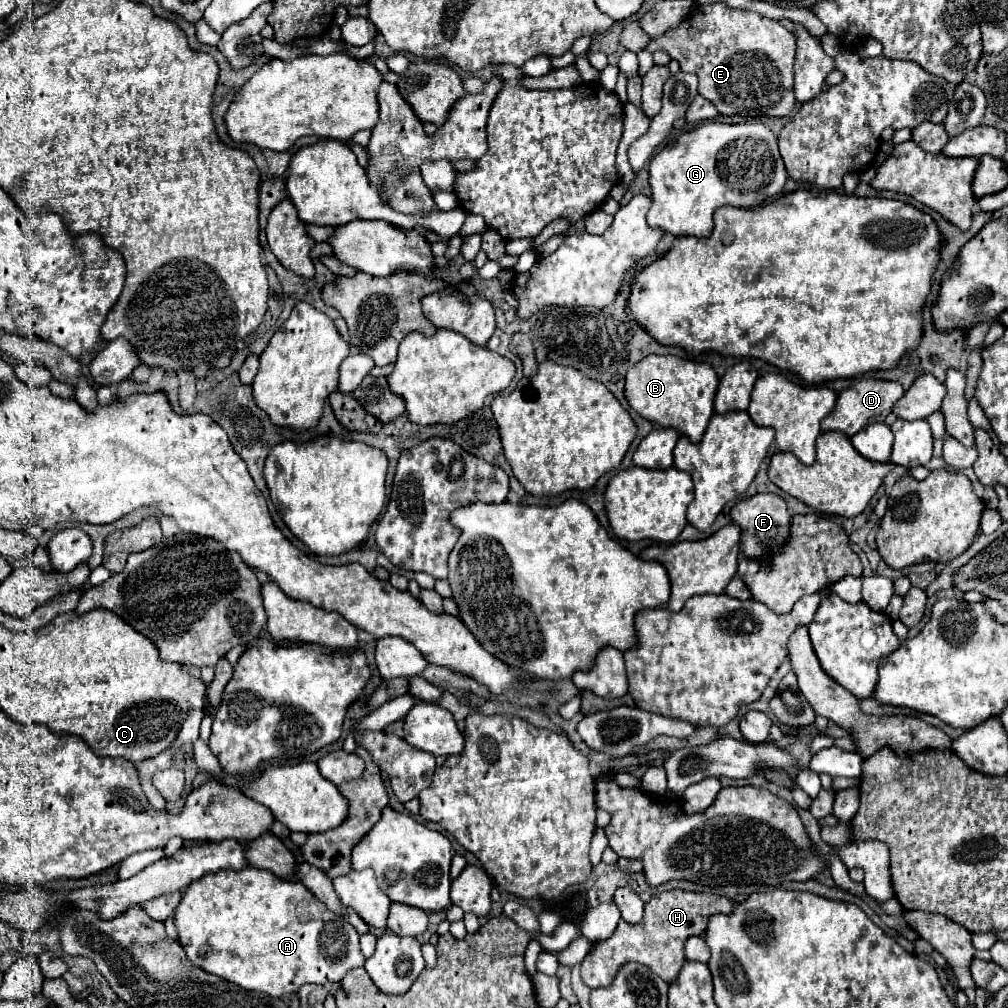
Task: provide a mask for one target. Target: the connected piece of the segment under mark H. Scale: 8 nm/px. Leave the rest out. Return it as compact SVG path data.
M680 889L658 893L646 903L640 923L630 925L620 921L612 937L592 945L590 953L582 961L582 981L592 989L606 987L612 983L620 965L626 961L638 961L650 967L666 983L672 983L684 963L684 941L692 935L704 935L708 917L716 913L730 913L732 907L734 903L730 899L710 893L690 893Z

